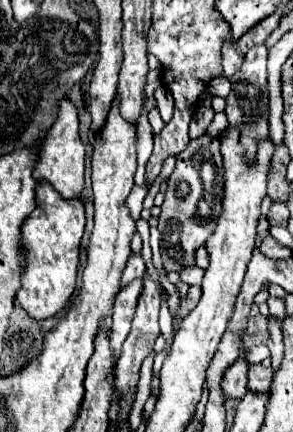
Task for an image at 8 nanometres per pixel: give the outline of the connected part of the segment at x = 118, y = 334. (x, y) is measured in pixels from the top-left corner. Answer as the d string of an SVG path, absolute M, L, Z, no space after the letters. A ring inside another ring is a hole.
M135 280L127 284L115 300L115 314L113 314L113 328L111 328L111 350L113 358L119 360L121 356L121 344L125 342L125 336L131 330L133 310L137 308L137 298L141 294L141 280Z

